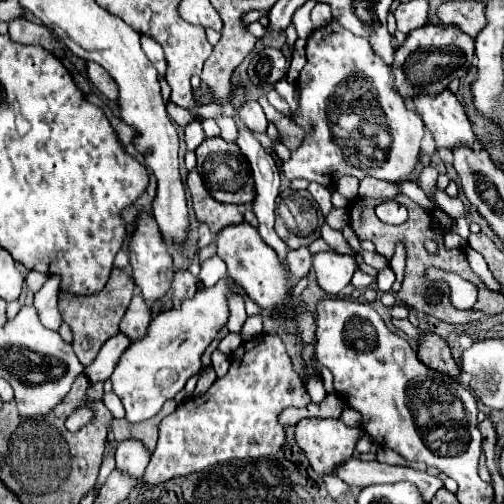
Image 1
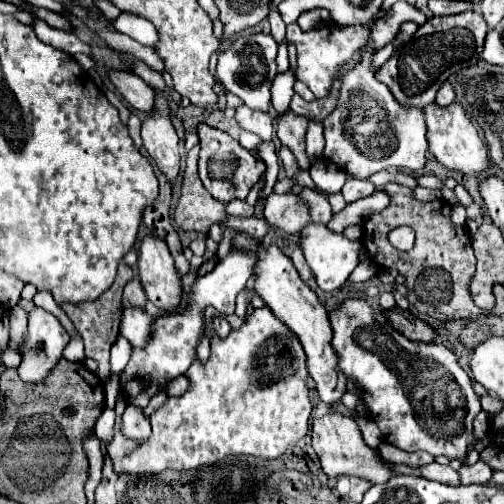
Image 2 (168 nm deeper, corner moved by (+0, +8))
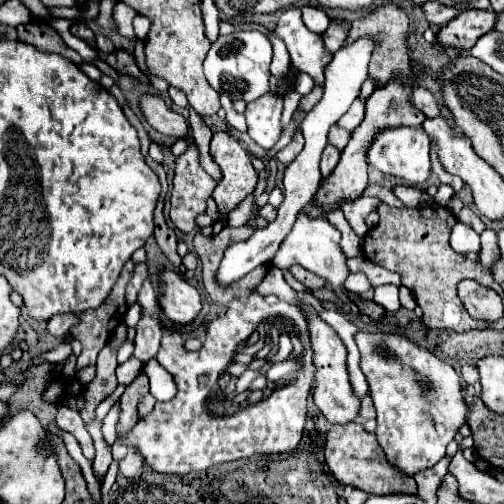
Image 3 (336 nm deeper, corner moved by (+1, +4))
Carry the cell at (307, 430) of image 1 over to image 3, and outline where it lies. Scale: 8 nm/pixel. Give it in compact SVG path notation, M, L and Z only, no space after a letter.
M359 422L331 426L331 430L327 432L327 442L325 442L325 462L329 466L329 472L339 484L355 486L367 494L417 492L415 480L403 474L401 470L397 470L393 464L389 464L381 446L377 444L375 434L365 432Z

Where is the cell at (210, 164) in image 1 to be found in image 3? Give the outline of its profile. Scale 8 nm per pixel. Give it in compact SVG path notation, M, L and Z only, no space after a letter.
M215 132L215 134L213 134L209 152L211 152L211 158L213 158L215 164L221 168L221 174L223 174L223 178L217 182L217 186L215 186L215 190L213 190L213 200L217 202L219 210L223 212L223 220L218 220L213 224L212 234L215 235L227 227L229 212L231 212L233 208L237 208L249 194L253 194L253 190L255 190L255 186L257 186L257 172L255 172L255 168L253 168L253 164L251 164L249 154L245 152L245 148L243 148L233 136L229 136L227 132Z

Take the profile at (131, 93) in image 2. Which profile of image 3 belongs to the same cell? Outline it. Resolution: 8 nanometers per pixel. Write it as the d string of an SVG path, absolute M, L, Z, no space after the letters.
M143 94L139 98L139 108L145 120L159 132L175 138L187 138L187 120L181 114L169 110L159 94Z

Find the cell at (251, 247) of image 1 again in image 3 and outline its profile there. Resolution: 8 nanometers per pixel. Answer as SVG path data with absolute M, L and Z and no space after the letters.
M295 304L305 312L305 318L309 322L309 336L311 336L311 348L313 348L313 364L315 364L315 390L313 390L313 400L315 406L323 412L323 416L331 424L347 424L355 420L359 414L359 398L353 394L349 378L347 378L347 366L345 366L345 344L337 336L337 332L321 320L319 312L309 306L309 304Z

